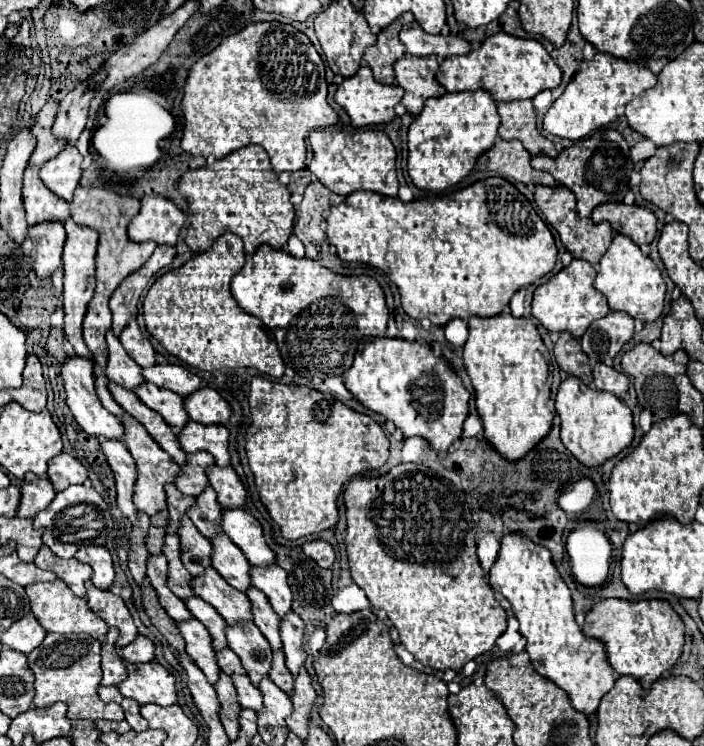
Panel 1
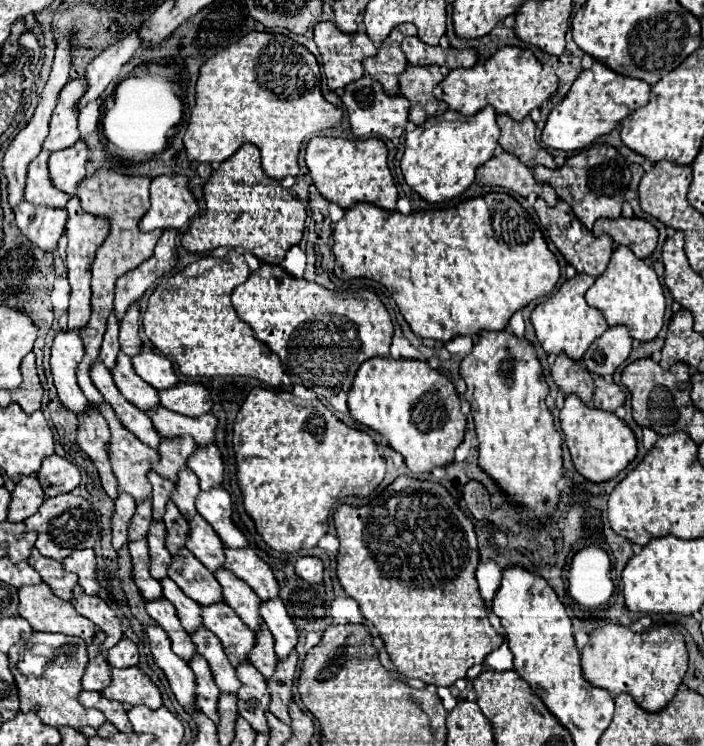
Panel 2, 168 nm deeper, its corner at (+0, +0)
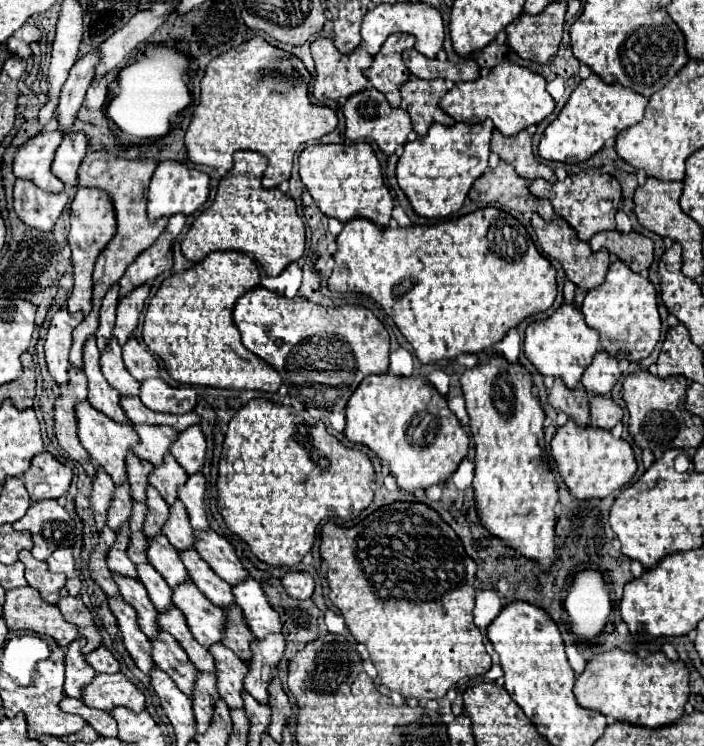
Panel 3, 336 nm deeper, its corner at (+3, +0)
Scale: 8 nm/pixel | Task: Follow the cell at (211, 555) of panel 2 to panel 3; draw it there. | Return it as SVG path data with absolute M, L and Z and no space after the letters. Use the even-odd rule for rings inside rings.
M180 501L170 507L170 519L162 527L162 533L178 551L194 549L194 529L190 527L190 517Z

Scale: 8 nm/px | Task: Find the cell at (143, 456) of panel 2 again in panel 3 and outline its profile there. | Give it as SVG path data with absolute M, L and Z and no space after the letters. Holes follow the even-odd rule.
M88 401L76 405L76 419L78 419L78 437L84 449L90 453L90 459L98 463L112 479L114 483L124 483L128 481L128 471L126 471L126 455L132 451L132 445L138 443L138 435L132 425L120 425L94 409Z

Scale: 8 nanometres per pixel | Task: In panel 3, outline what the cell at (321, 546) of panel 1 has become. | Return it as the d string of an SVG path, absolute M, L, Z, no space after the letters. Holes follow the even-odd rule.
M296 569L288 571L282 577L282 585L286 593L296 599L308 599L314 593L314 577L306 571L296 571Z

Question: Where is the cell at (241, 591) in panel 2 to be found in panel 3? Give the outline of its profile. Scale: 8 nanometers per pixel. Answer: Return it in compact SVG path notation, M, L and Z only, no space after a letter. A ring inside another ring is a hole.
M184 551L180 553L192 583L218 607L226 609L234 603L234 593L230 591L230 583L226 583L224 579L218 579L218 575L214 575L214 571L210 571L210 565L196 553L196 551Z

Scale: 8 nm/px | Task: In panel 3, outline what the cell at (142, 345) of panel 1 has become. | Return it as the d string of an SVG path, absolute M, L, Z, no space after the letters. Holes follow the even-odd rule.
M140 285L132 293L128 293L126 299L120 299L118 311L116 311L118 319L116 319L116 327L114 327L114 337L118 339L120 345L124 345L132 337L148 293L150 293L150 285Z

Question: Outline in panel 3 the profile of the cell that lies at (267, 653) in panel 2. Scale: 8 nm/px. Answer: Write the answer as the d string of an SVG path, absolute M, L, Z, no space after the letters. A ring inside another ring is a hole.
M230 605L230 609L226 609L226 619L226 635L222 643L242 661L250 661L250 643L254 641L254 633L248 631L242 609L238 605Z

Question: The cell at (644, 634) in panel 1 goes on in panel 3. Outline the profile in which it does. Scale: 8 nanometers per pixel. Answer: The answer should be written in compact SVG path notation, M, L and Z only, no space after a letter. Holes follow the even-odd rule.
M614 647L594 655L594 659L586 663L584 673L576 679L574 695L582 707L610 715L616 721L662 727L684 715L684 703L688 699L688 669L684 661L672 661L664 651L640 659L636 653Z

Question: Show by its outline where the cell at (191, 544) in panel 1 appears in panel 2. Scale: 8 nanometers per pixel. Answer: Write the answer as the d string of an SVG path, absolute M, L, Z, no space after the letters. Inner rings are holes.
M169 501L165 507L163 523L167 527L167 537L165 537L165 547L173 555L177 547L185 547L185 535L187 535L187 521L185 517L177 511L177 507Z

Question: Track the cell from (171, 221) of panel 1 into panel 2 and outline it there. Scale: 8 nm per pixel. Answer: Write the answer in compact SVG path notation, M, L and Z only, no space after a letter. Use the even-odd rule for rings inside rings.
M159 175L151 181L151 207L141 219L139 227L143 231L153 231L153 229L167 229L175 227L181 229L189 219L193 219L199 211L199 205L189 191L189 179L185 175Z

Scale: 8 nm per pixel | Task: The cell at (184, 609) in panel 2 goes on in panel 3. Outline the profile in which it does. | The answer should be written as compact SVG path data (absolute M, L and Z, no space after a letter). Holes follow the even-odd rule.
M150 563L136 565L136 569L138 569L140 581L148 589L148 595L150 595L150 601L154 603L154 607L158 611L166 611L166 607L172 607L174 605L172 603L172 589L162 579L162 575L158 575L158 571L154 571L154 567L150 567Z

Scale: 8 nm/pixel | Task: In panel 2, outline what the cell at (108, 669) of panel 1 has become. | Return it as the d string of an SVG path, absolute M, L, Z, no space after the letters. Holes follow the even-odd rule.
M97 631L93 635L93 639L89 641L87 645L87 653L89 653L89 663L87 663L87 669L83 673L83 679L81 679L81 687L85 691L101 691L109 685L109 663L105 663L103 659L103 653L99 651L99 645L105 641L105 633L103 631Z

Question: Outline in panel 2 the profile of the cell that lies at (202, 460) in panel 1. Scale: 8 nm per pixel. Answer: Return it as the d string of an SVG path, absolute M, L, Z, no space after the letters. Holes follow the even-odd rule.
M189 435L183 437L163 437L159 443L159 461L153 463L153 471L157 471L159 475L177 481L177 471L181 467L187 467L187 459L189 455L197 449L195 441Z

